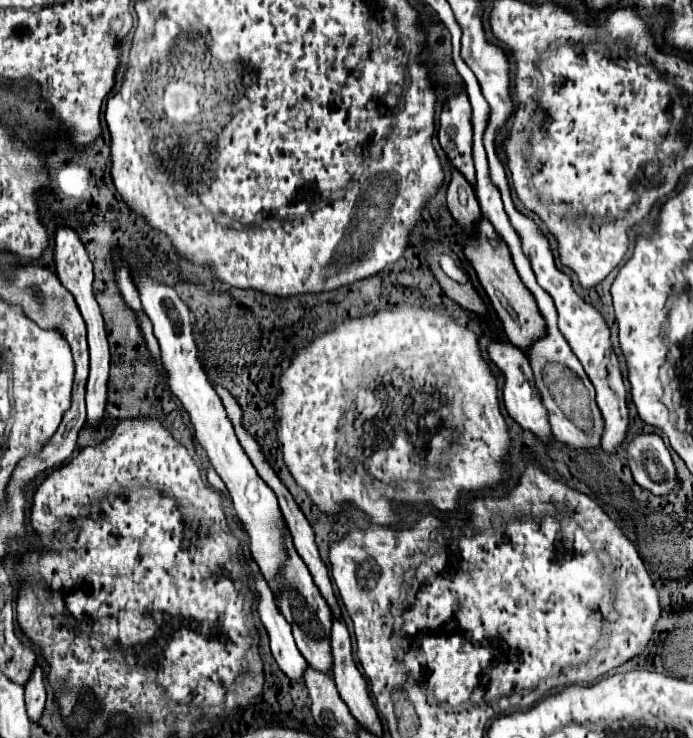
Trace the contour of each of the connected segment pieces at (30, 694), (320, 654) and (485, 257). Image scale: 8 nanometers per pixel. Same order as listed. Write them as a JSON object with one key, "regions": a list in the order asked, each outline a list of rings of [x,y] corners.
{"regions":[[[[35,666],[29,682],[25,684],[25,704],[31,722],[39,722],[45,708],[45,686],[43,686],[43,670]]],[[[287,538],[287,550],[289,558],[287,564],[281,570],[281,594],[279,594],[279,608],[285,620],[293,626],[293,636],[297,642],[299,652],[305,656],[309,666],[315,666],[315,670],[323,670],[325,674],[331,674],[331,610],[323,596],[319,594],[307,566],[299,558],[297,550],[293,548],[291,538]]],[[[487,218],[479,220],[477,236],[465,240],[465,256],[471,260],[479,276],[479,282],[487,292],[489,302],[495,308],[503,332],[507,334],[511,344],[523,350],[523,346],[531,346],[535,338],[543,338],[543,318],[539,318],[539,308],[535,306],[535,298],[531,298],[531,292],[523,288],[515,264],[511,262],[511,252],[507,250],[507,244],[503,242],[503,238],[499,238],[499,234],[495,234],[495,228],[491,226],[491,222],[487,222]]]]}

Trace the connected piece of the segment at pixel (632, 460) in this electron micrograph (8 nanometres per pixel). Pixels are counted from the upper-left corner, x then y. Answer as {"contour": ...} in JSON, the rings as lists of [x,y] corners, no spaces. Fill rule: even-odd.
{"contour":[[[655,434],[637,436],[627,444],[629,466],[635,482],[655,496],[673,492],[677,474],[669,450]]]}

